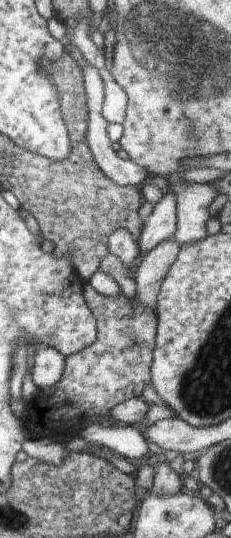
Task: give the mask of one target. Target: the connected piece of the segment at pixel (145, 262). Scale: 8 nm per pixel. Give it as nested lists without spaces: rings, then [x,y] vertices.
[[[172,238],[140,256],[132,275],[137,284],[136,299],[144,306],[155,310],[158,291],[166,273],[174,264],[178,251],[179,246]]]

